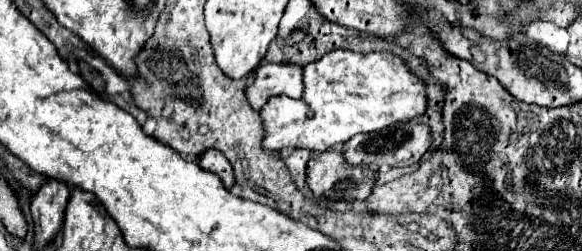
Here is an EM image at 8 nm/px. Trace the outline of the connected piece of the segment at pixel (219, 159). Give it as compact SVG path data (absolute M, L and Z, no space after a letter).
M206 150L204 154L200 154L198 158L198 166L206 172L218 174L222 178L222 184L226 188L230 188L234 184L234 174L232 174L232 166L230 162L226 162L226 156L220 150Z

